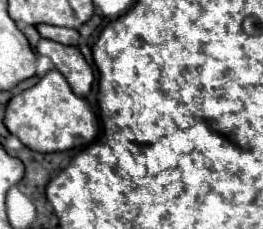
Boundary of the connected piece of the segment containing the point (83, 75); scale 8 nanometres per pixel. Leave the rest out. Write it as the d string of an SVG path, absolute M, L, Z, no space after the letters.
M40 39L36 51L40 55L46 55L52 59L54 67L64 75L64 79L68 81L68 85L72 87L72 91L76 95L84 97L90 93L94 73L92 73L90 65L86 63L86 59L82 57L82 53L78 51L78 47L54 43L50 39Z

